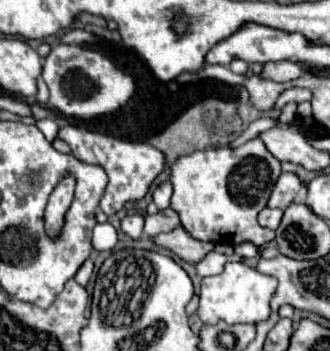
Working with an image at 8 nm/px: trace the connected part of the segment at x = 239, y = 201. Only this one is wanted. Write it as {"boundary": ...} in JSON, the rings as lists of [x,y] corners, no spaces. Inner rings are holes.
{"boundary":[[[250,139],[238,149],[202,149],[178,157],[170,167],[174,185],[170,207],[178,213],[180,225],[198,241],[230,241],[232,245],[250,241],[264,247],[276,233],[262,227],[256,217],[266,207],[280,173],[280,161],[262,147],[260,139]]]}

